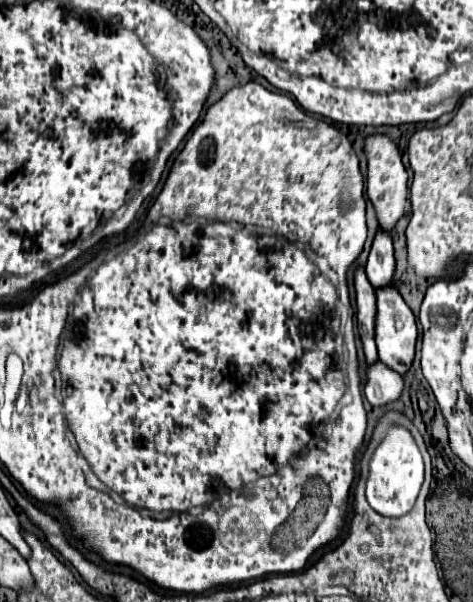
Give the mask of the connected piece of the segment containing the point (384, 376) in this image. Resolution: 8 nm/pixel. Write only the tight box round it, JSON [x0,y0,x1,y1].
[363,361,403,407]

